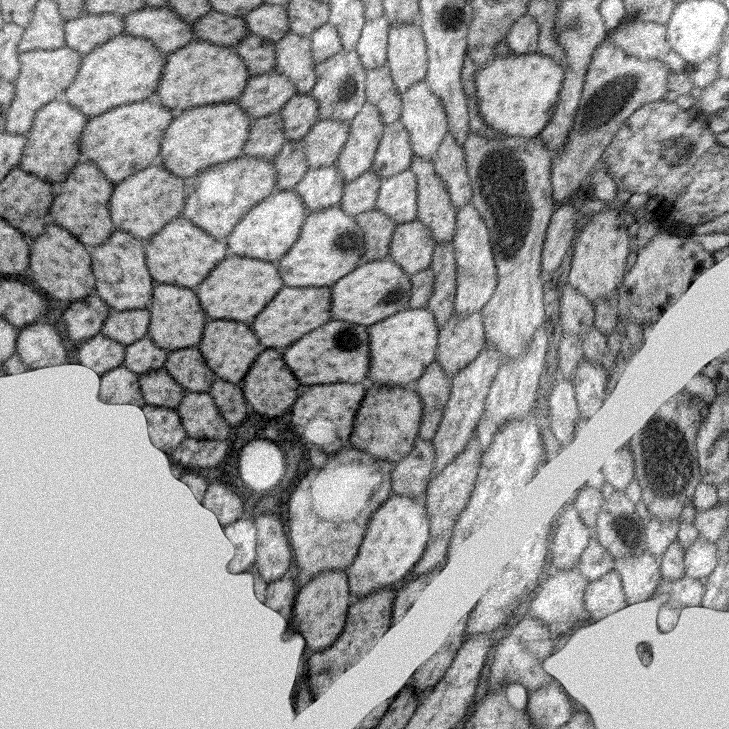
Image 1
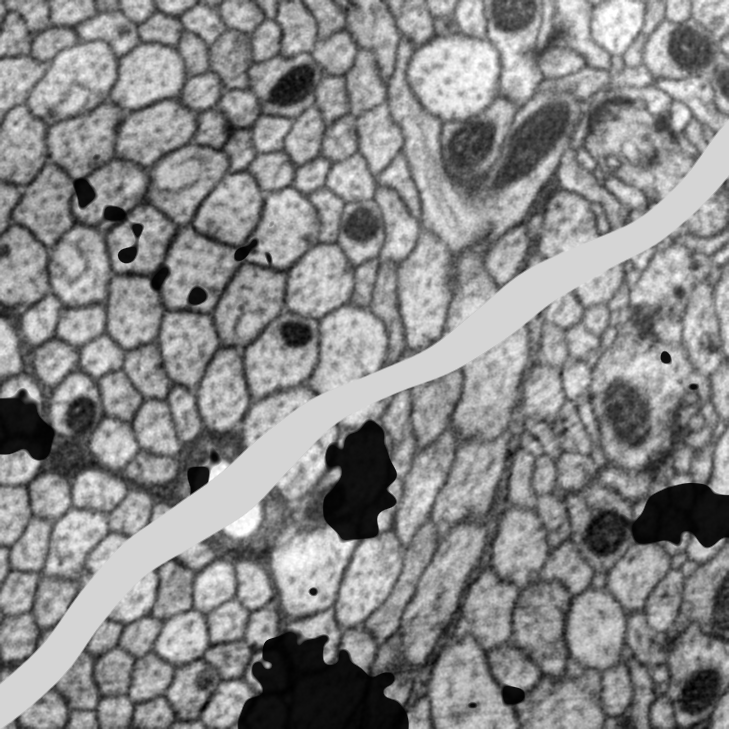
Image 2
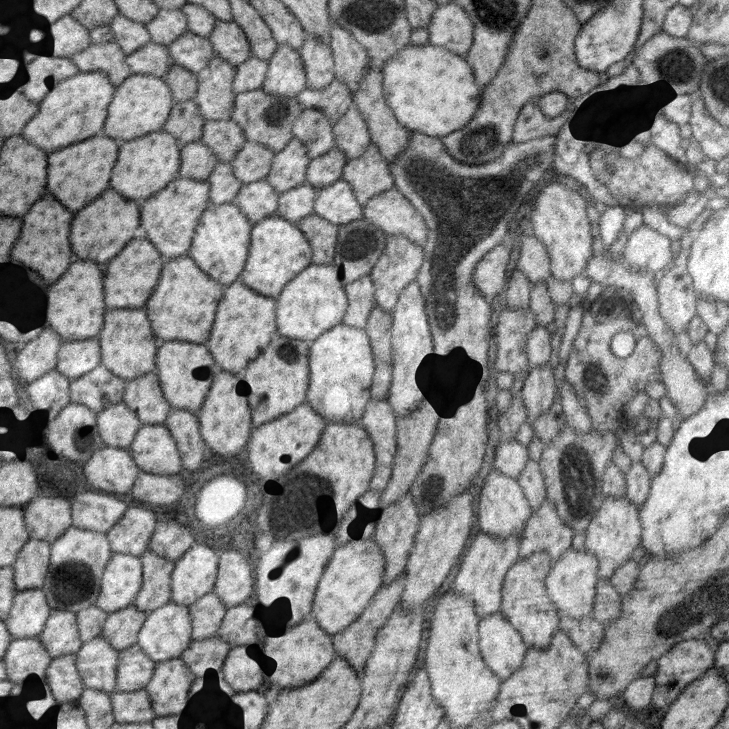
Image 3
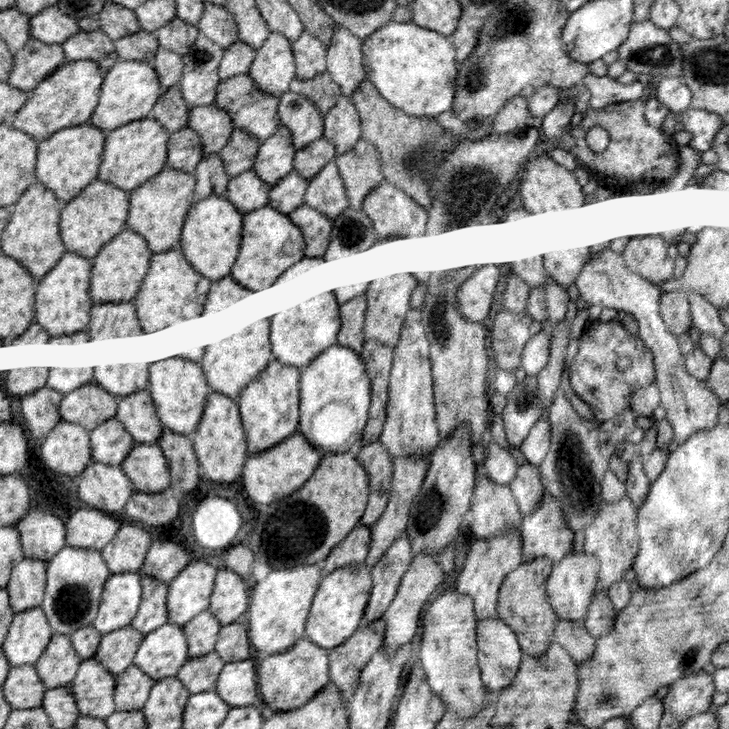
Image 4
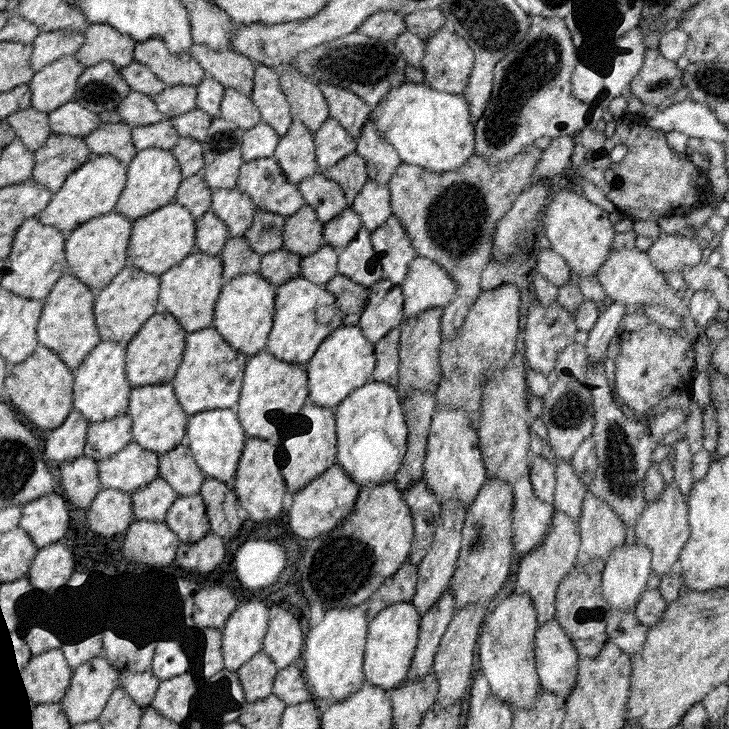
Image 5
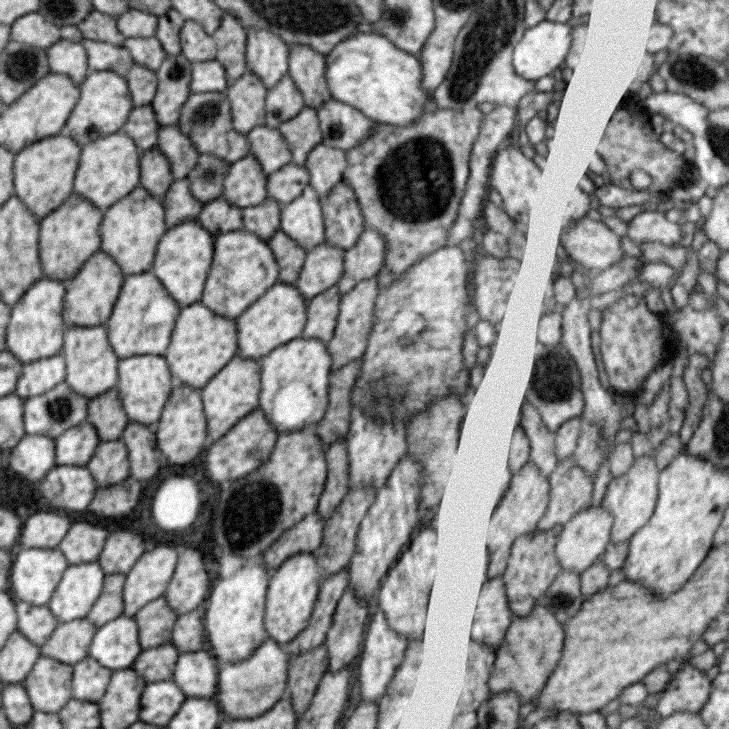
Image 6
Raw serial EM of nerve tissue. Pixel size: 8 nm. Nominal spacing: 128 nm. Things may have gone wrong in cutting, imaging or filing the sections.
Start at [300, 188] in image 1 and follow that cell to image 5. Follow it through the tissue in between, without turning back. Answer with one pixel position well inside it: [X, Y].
[281, 266]

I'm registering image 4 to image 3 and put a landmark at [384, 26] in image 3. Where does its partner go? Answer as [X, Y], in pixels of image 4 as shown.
[380, 6]

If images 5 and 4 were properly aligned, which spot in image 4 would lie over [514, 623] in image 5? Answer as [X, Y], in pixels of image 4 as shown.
[451, 600]

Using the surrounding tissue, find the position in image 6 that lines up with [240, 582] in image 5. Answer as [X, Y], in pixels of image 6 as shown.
[160, 522]

